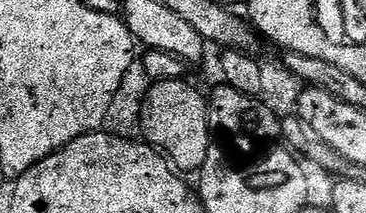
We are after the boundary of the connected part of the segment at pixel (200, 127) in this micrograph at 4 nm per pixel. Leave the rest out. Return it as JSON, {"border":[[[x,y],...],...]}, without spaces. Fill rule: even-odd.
{"border":[[[187,80],[158,81],[151,86],[141,111],[143,140],[159,151],[177,170],[204,168],[208,150],[213,148],[214,133],[208,126],[208,104]]]}

